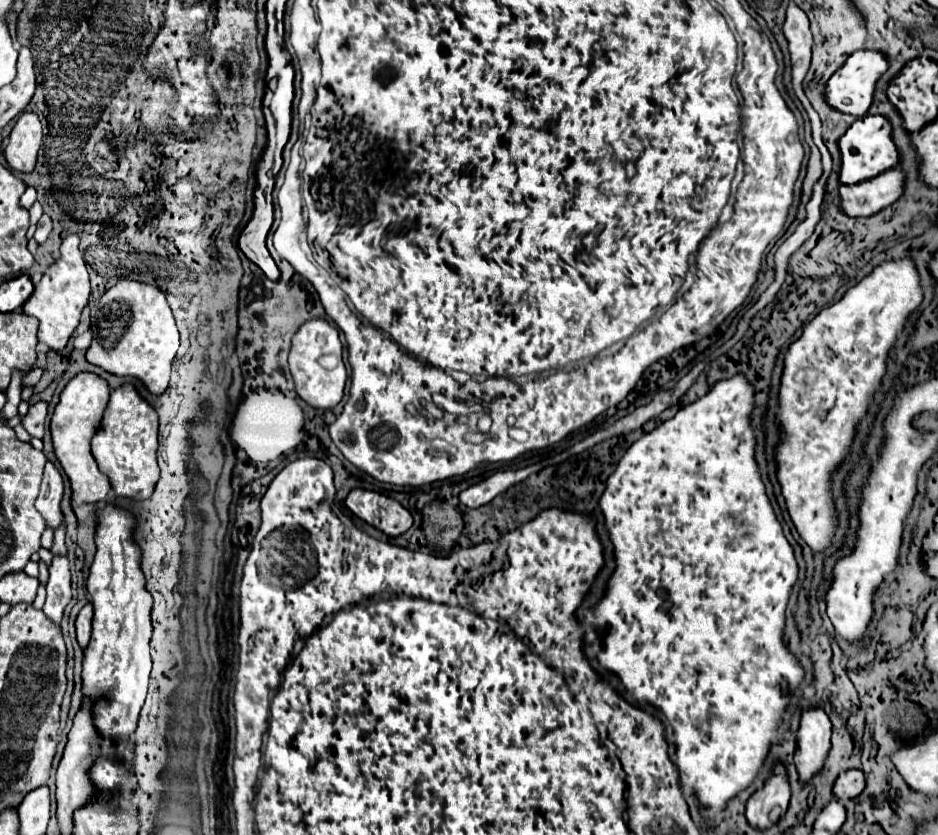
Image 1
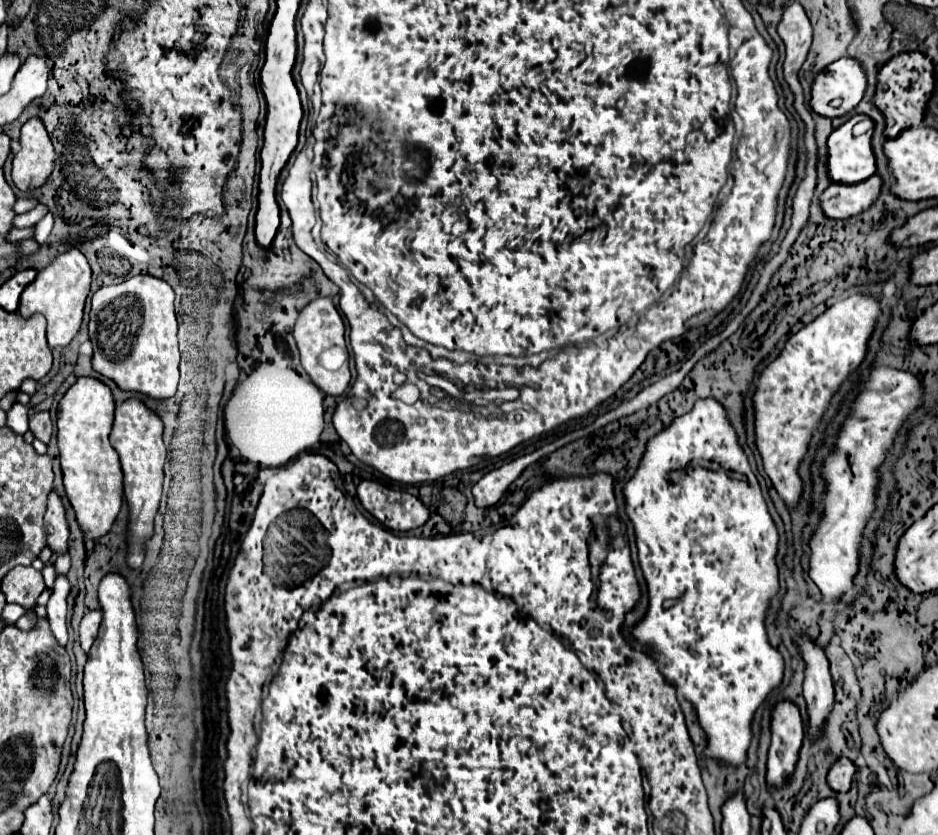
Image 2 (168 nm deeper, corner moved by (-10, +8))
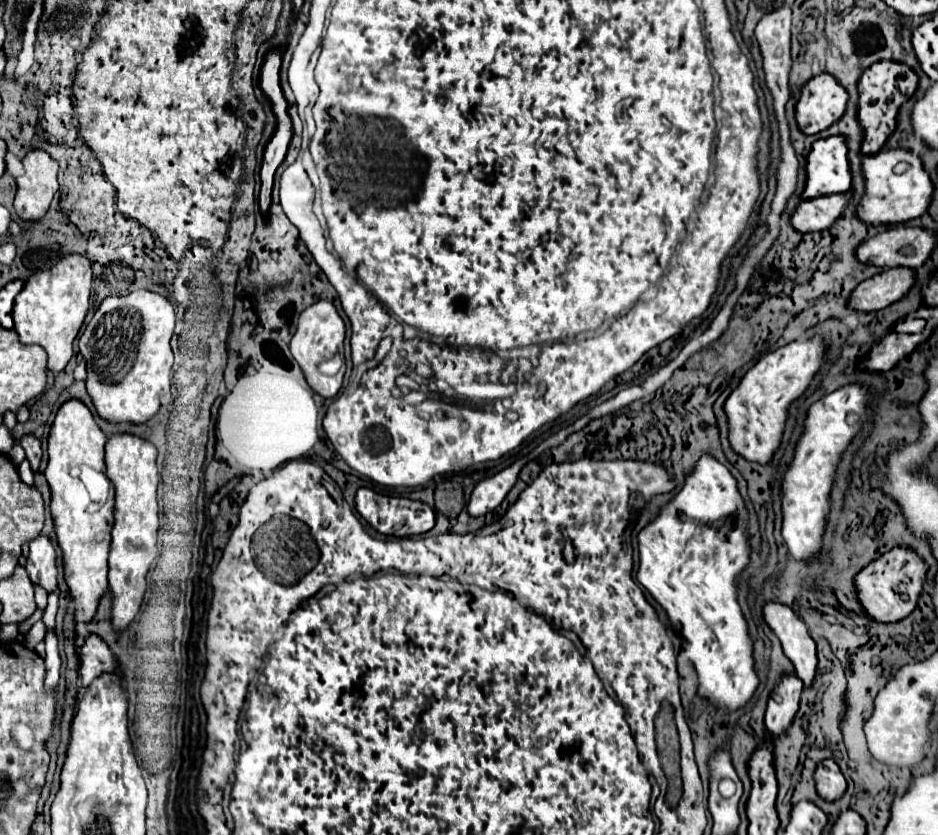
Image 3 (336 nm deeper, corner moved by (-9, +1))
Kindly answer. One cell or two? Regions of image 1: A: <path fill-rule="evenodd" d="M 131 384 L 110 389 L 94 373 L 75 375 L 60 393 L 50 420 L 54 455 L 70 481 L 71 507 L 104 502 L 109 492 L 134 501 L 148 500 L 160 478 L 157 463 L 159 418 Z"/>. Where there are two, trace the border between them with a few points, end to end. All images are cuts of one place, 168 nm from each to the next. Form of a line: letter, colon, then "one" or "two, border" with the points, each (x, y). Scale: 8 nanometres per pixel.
A: two, border (111, 390), (99, 426), (90, 440), (90, 452), (99, 469), (107, 477), (112, 490)

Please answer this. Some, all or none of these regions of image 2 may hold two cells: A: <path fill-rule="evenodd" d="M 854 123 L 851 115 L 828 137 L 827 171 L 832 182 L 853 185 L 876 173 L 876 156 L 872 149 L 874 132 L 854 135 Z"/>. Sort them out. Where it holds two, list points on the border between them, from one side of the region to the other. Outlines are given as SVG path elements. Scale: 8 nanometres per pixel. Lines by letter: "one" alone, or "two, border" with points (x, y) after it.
A: one

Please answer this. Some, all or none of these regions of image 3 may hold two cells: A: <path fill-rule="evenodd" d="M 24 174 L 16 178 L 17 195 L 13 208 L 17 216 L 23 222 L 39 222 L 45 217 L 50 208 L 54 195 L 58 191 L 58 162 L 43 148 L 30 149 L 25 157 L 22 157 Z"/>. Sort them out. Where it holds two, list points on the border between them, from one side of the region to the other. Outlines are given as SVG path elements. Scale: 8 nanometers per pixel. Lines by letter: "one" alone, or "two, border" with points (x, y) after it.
A: one

